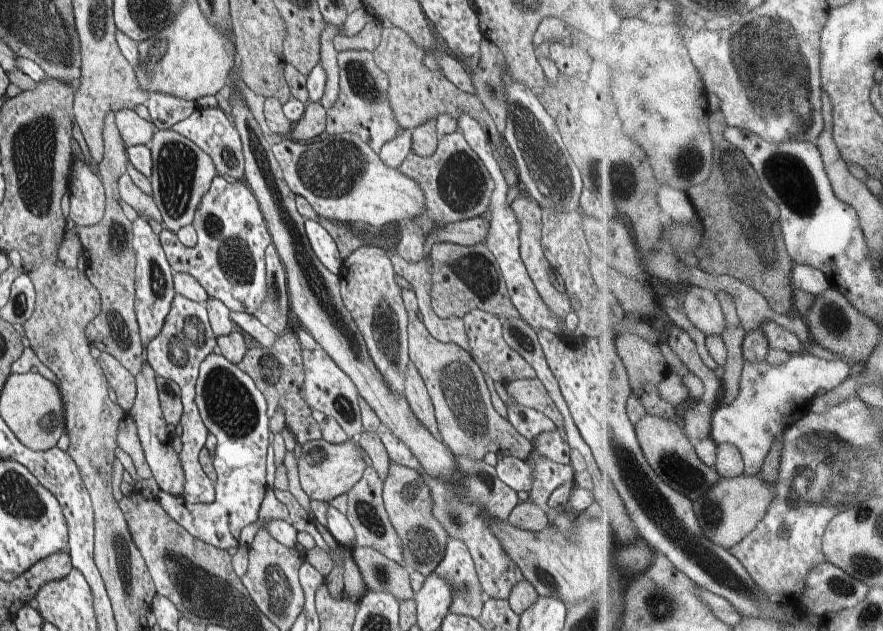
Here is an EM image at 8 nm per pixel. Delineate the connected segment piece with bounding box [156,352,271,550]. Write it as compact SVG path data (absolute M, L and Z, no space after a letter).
M210 353L199 366L199 375L195 386L195 401L199 408L204 426L216 436L218 446L215 446L213 465L217 474L215 480L215 499L211 503L192 504L183 498L174 498L171 494L160 490L156 500L183 529L192 536L202 539L205 543L216 548L228 550L240 546L239 538L243 528L258 519L258 510L266 494L266 452L270 446L270 429L268 416L266 415L266 399L262 391L254 385L250 375L240 370L238 365L228 362L224 356Z

